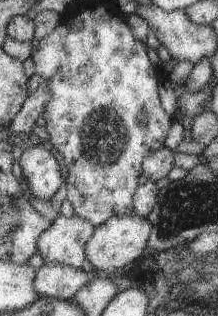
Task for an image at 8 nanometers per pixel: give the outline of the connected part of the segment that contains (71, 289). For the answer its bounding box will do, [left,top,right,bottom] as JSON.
[34,263,103,300]

